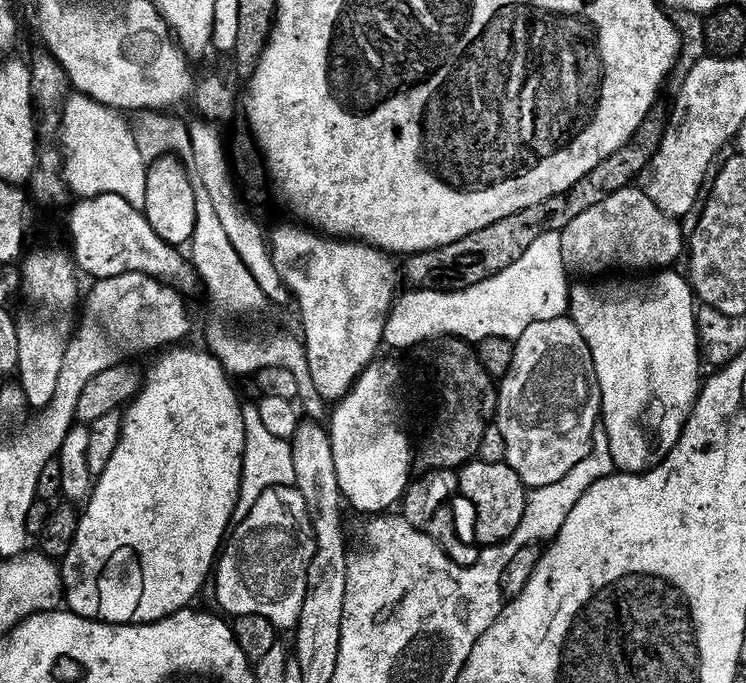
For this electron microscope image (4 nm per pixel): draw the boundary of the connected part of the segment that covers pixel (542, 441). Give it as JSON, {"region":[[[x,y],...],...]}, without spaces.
{"region":[[[571,318],[534,322],[534,326],[523,332],[514,345],[513,364],[498,384],[494,424],[505,439],[506,463],[518,478],[522,478],[524,487],[531,490],[554,486],[554,482],[566,478],[566,474],[570,474],[570,470],[574,470],[574,466],[578,466],[592,449],[592,435],[601,419],[600,387],[594,358],[590,346],[586,346],[586,338],[582,338]]]}

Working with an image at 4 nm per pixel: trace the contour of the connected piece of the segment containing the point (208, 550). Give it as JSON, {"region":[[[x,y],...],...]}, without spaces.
{"region":[[[176,346],[171,350],[165,351],[160,361],[153,366],[152,369],[143,377],[142,387],[136,393],[134,399],[127,405],[126,411],[123,413],[124,425],[122,426],[122,438],[118,442],[118,450],[114,450],[114,458],[110,458],[110,466],[106,466],[106,470],[95,481],[92,489],[92,497],[89,498],[86,507],[83,509],[80,516],[80,525],[78,526],[78,534],[74,546],[70,550],[70,554],[62,561],[62,575],[64,577],[64,598],[66,601],[67,611],[74,613],[76,616],[81,616],[87,620],[98,620],[105,624],[153,624],[159,620],[166,619],[167,616],[172,616],[176,612],[180,612],[183,608],[189,607],[193,603],[192,599],[199,594],[204,588],[204,583],[209,583],[210,577],[213,575],[217,559],[222,551],[222,545],[225,543],[226,537],[229,535],[230,529],[233,527],[231,516],[234,514],[236,503],[239,500],[240,487],[242,486],[243,478],[243,456],[244,447],[246,446],[246,430],[243,426],[243,410],[242,400],[236,397],[236,392],[232,389],[233,381],[230,379],[224,367],[217,362],[211,352],[196,348],[180,348],[184,346]]]}

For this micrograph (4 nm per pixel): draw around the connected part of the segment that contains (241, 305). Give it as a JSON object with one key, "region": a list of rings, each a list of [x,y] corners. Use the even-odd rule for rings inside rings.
{"region":[[[193,179],[194,186],[194,210],[196,211],[196,221],[194,222],[194,234],[192,235],[192,243],[190,251],[192,251],[192,260],[190,256],[190,264],[196,267],[196,272],[200,275],[200,280],[204,283],[204,288],[208,291],[208,296],[212,299],[212,304],[220,312],[225,312],[228,316],[264,316],[270,309],[270,302],[266,298],[266,294],[262,290],[262,286],[258,286],[258,282],[254,282],[254,274],[250,274],[250,270],[246,270],[246,262],[242,262],[242,258],[238,258],[238,250],[234,250],[229,236],[226,235],[226,229],[222,226],[222,222],[218,218],[218,213],[213,205],[210,193],[206,190],[206,182],[200,179]]]}

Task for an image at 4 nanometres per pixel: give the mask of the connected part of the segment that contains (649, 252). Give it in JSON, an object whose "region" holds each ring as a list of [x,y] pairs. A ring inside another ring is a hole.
{"region":[[[639,186],[623,188],[618,194],[610,194],[610,198],[598,202],[598,206],[590,206],[586,214],[578,214],[578,218],[564,228],[560,237],[562,258],[569,273],[581,272],[584,278],[599,277],[596,276],[599,272],[608,272],[611,268],[668,270],[686,252],[681,221],[662,214]]]}

